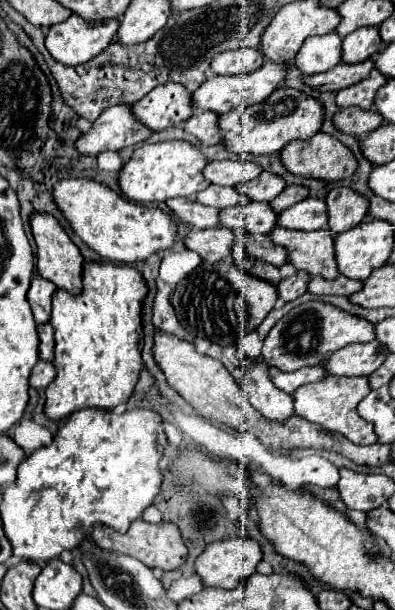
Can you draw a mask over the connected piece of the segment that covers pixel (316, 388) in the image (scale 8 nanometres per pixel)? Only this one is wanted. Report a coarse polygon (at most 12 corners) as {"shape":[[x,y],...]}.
{"shape":[[366,375],[304,385],[294,411],[356,445],[376,443],[356,411]]}

